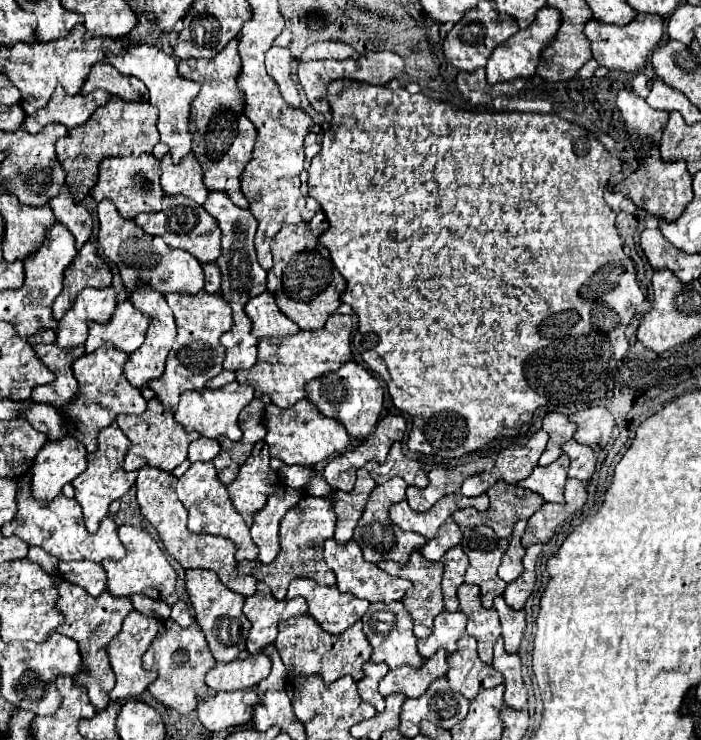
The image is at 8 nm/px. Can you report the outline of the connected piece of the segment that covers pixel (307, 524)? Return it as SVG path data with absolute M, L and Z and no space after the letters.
M305 495L293 509L287 511L287 515L281 521L281 551L279 555L269 563L259 561L241 561L237 563L237 569L245 575L255 577L257 581L267 583L275 599L285 599L287 587L297 577L309 577L321 585L335 585L335 573L327 567L323 559L323 543L325 539L333 537L335 531L335 511L331 507L331 501L325 497L313 497Z

